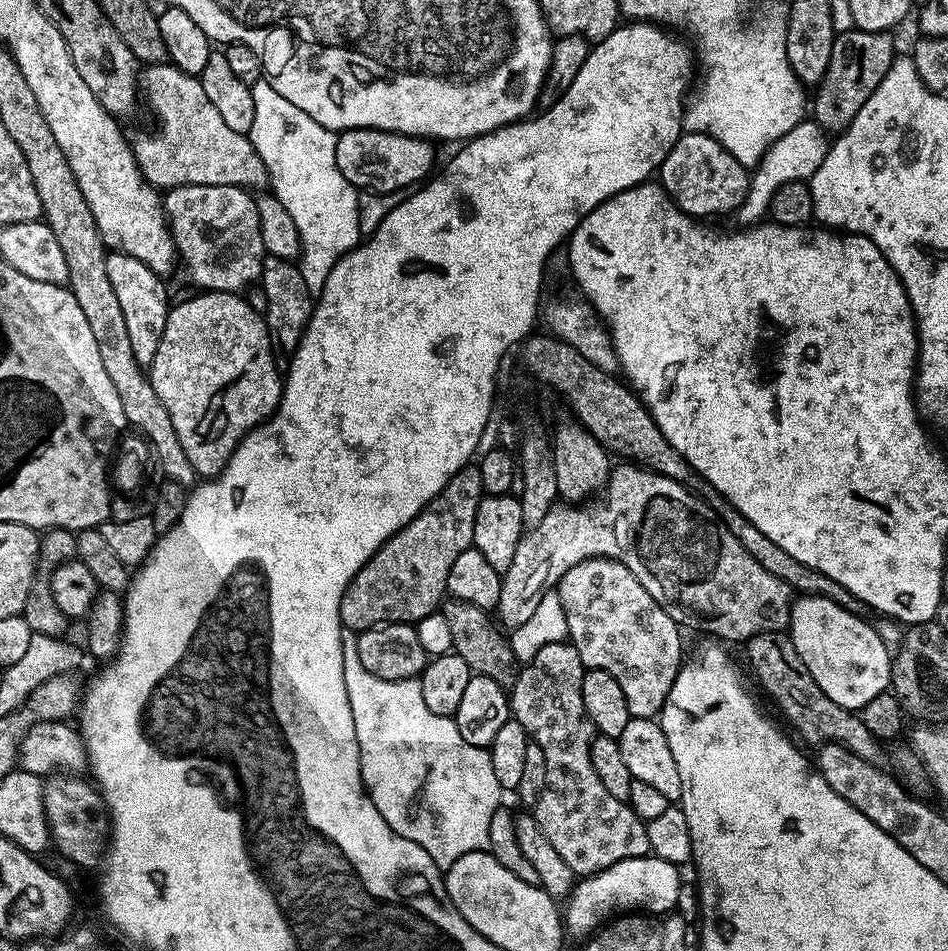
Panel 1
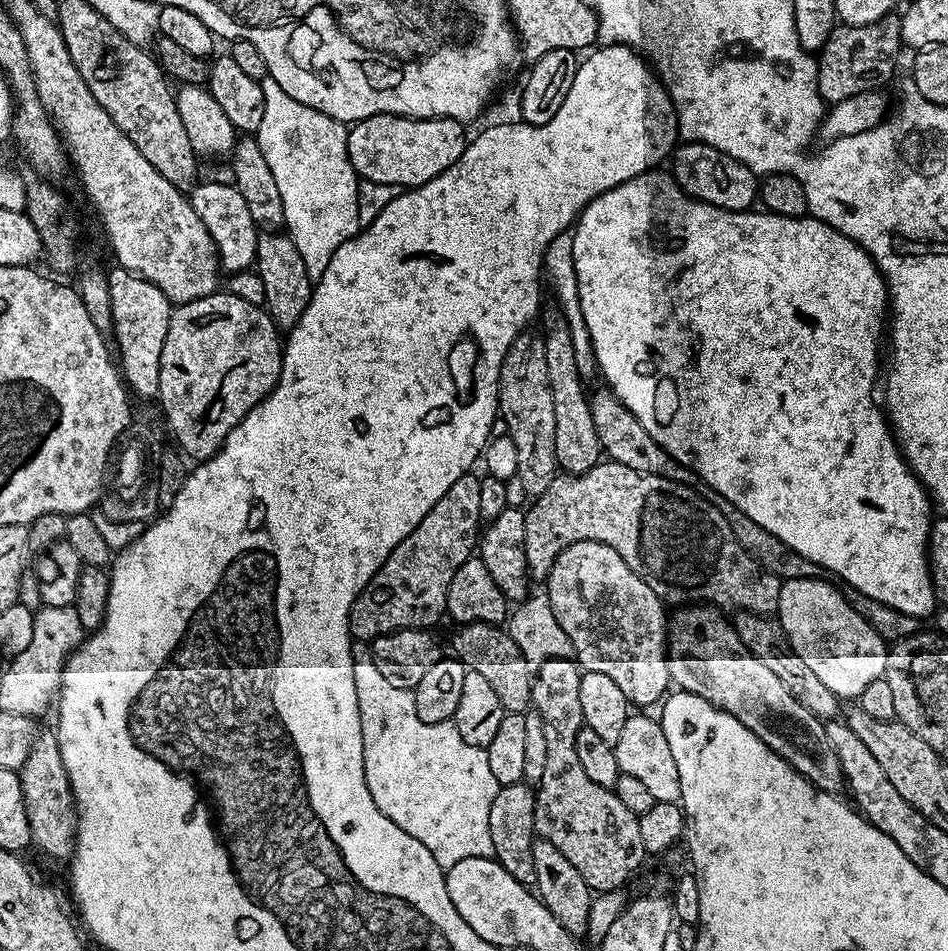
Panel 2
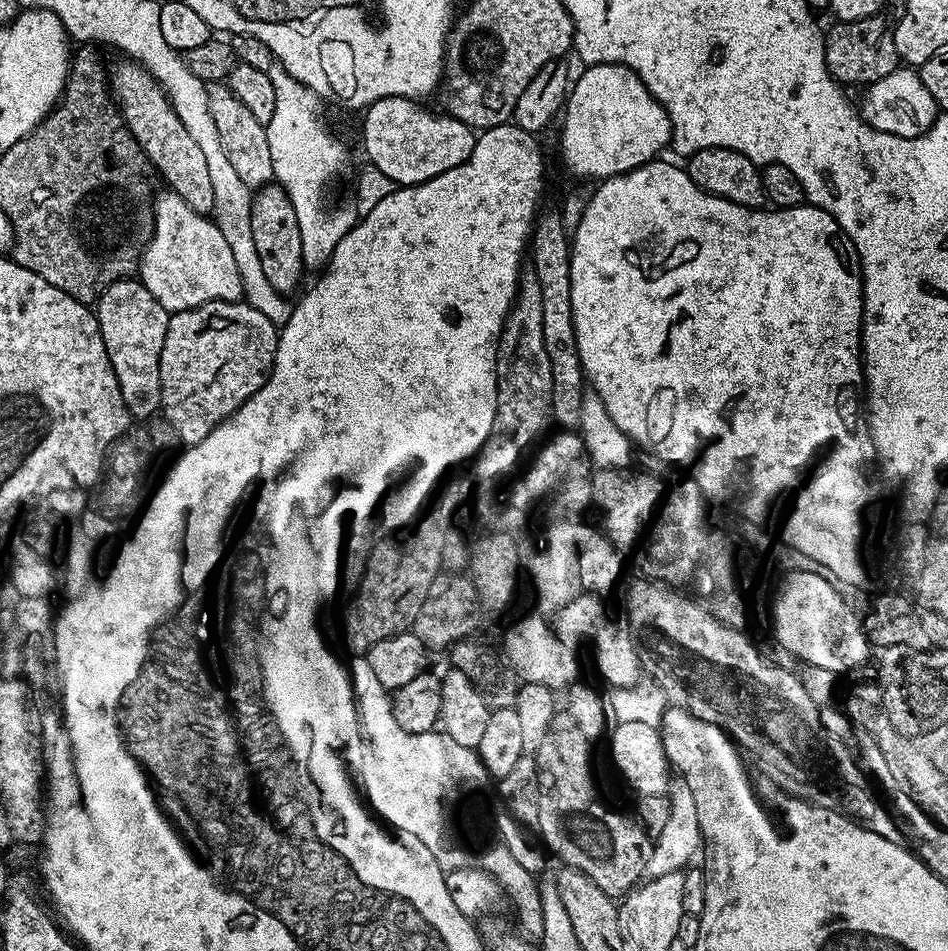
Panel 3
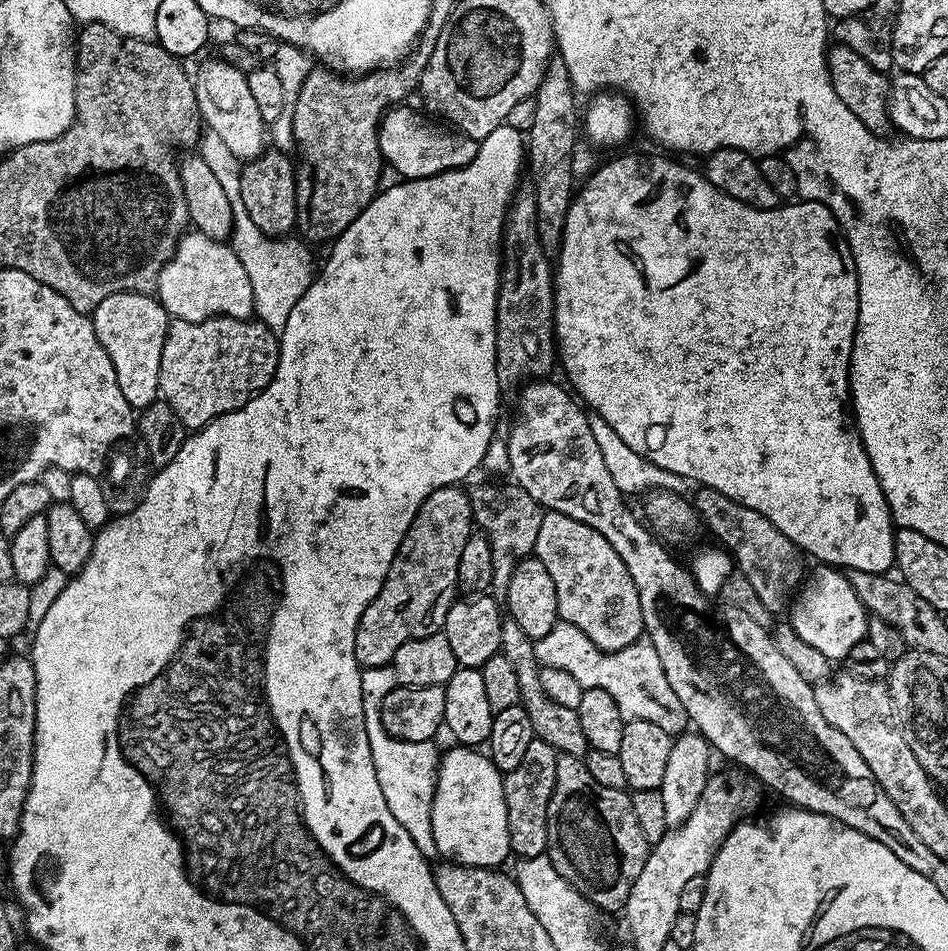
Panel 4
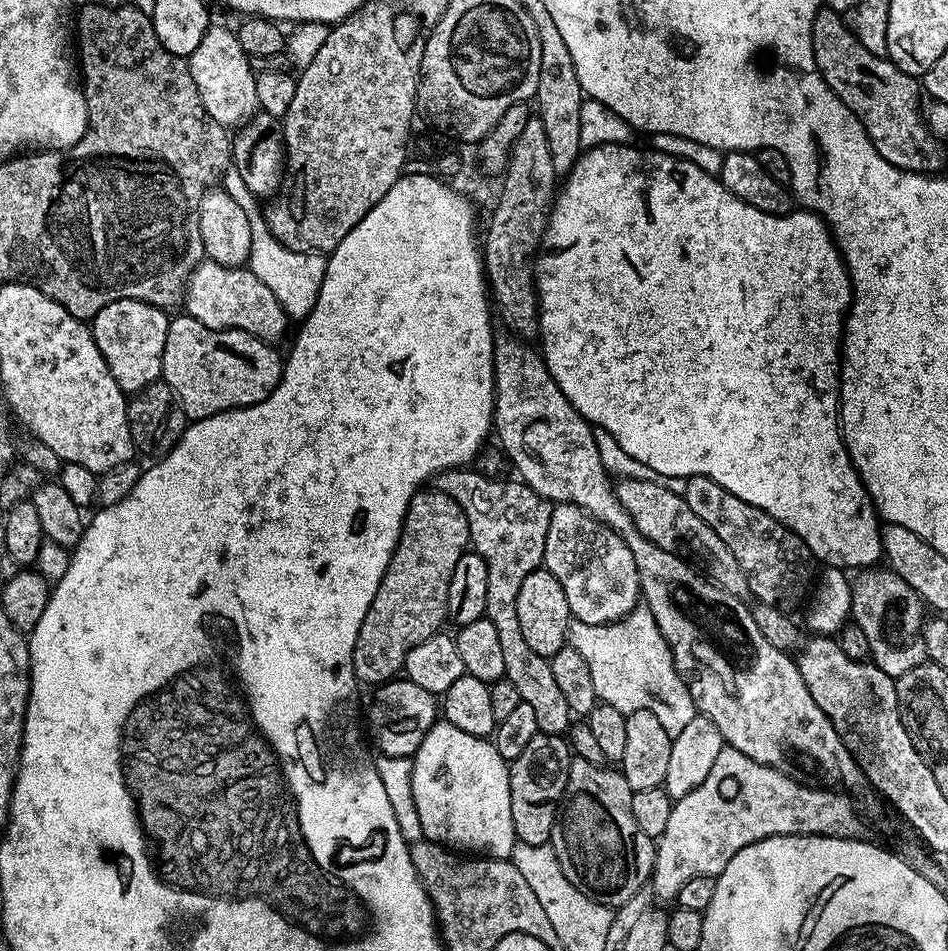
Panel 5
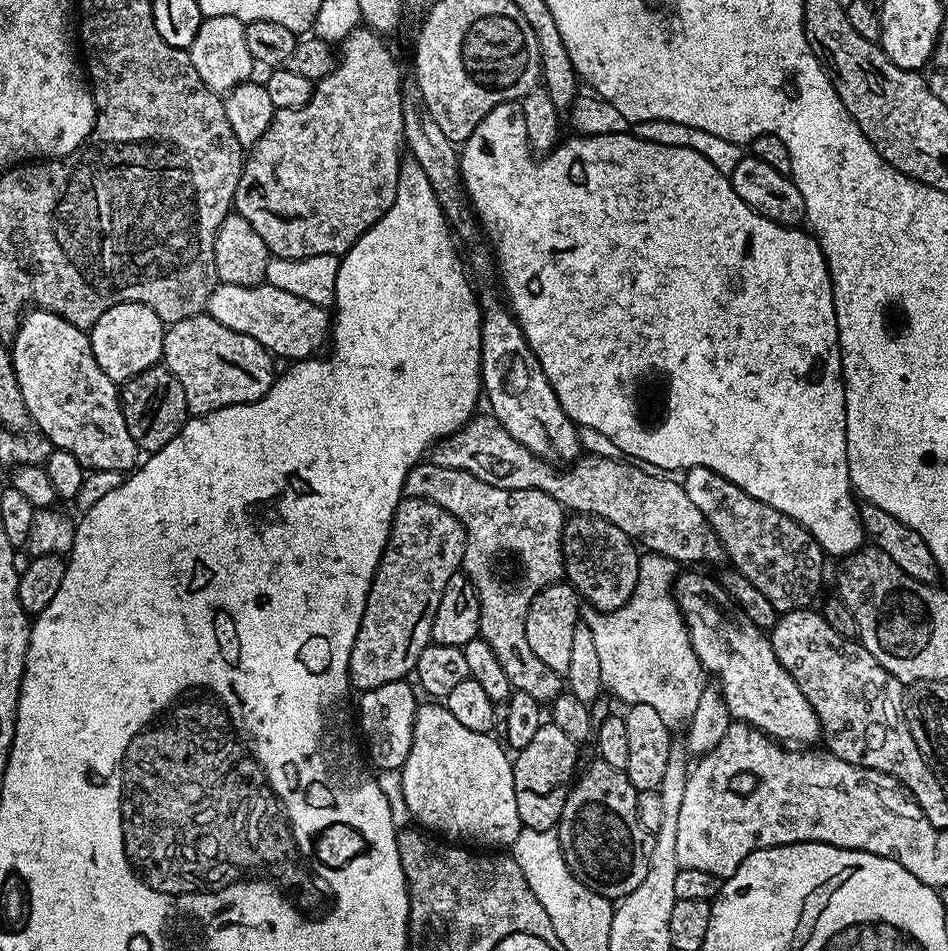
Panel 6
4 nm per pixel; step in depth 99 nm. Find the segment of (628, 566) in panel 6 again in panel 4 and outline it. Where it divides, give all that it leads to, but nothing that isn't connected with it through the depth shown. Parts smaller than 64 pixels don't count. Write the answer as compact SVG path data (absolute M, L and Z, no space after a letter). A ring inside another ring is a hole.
M545 511L534 556L546 566L550 578L554 578L558 617L563 623L578 626L595 647L609 652L641 639L644 619L634 578L630 578L630 570L626 570L626 562L618 558L618 550L614 550L598 530L569 516Z

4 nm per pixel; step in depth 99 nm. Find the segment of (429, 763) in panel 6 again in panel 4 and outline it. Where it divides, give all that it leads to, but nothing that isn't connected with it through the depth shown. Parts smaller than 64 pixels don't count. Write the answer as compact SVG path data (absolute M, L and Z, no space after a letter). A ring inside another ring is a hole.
M452 746L445 756L443 753L439 757L436 769L436 789L430 810L430 830L434 834L437 853L445 861L454 864L465 864L471 868L499 869L503 865L500 863L512 856L510 826L506 818L504 777L483 751L472 746Z

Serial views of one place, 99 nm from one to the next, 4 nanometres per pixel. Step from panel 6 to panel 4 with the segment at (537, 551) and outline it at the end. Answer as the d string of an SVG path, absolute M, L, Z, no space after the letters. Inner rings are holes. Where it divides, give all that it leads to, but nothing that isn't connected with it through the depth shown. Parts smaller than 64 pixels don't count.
M507 482L508 484L484 484L481 488L471 489L470 499L472 502L472 518L475 527L483 535L487 536L490 542L490 554L494 554L494 574L492 575L491 587L497 593L504 594L508 591L508 583L518 566L518 562L529 559L535 553L538 542L538 530L542 526L542 518L545 509L541 508L538 501L530 498L526 490L522 490L519 484ZM511 618L505 619L502 626L500 651L506 658L506 662L510 662L510 666L514 666L514 674L518 674L520 704L530 718L533 737L554 746L554 750L558 754L584 757L589 746L586 742L586 734L582 731L582 722L578 722L576 709L570 706L558 706L558 702L554 702L548 697L546 690L542 690L541 665L536 659L535 643L524 633L522 626L518 626L518 622L514 622Z

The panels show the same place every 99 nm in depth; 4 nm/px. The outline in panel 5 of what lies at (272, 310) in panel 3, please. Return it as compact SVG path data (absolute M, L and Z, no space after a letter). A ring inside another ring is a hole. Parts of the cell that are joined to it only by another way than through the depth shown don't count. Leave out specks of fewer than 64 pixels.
M229 166L222 174L222 188L228 192L230 198L238 202L243 210L246 210L246 217L250 220L250 231L253 234L253 241L250 244L250 254L246 265L248 271L255 274L258 282L278 298L278 302L284 308L293 321L303 321L318 294L322 290L322 278L326 274L327 259L319 252L292 252L268 228L268 221L262 208L259 208L257 197L253 196L250 190L246 190L246 182L242 182L242 174L238 174L235 166Z

